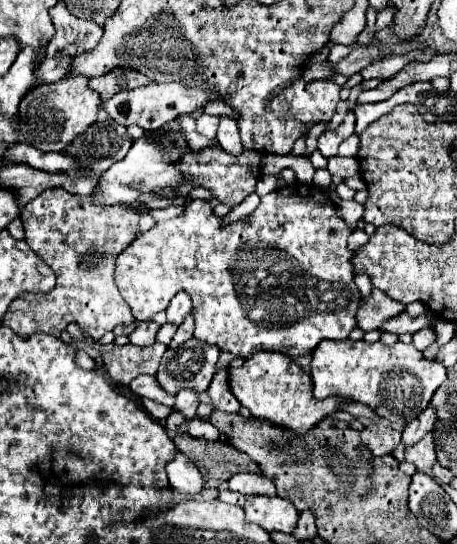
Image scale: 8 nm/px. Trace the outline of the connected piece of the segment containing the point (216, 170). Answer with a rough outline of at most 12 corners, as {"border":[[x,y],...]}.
{"border":[[220,146],[186,154],[182,182],[156,190],[176,198],[188,180],[238,206],[256,190],[262,154],[232,156]]}

